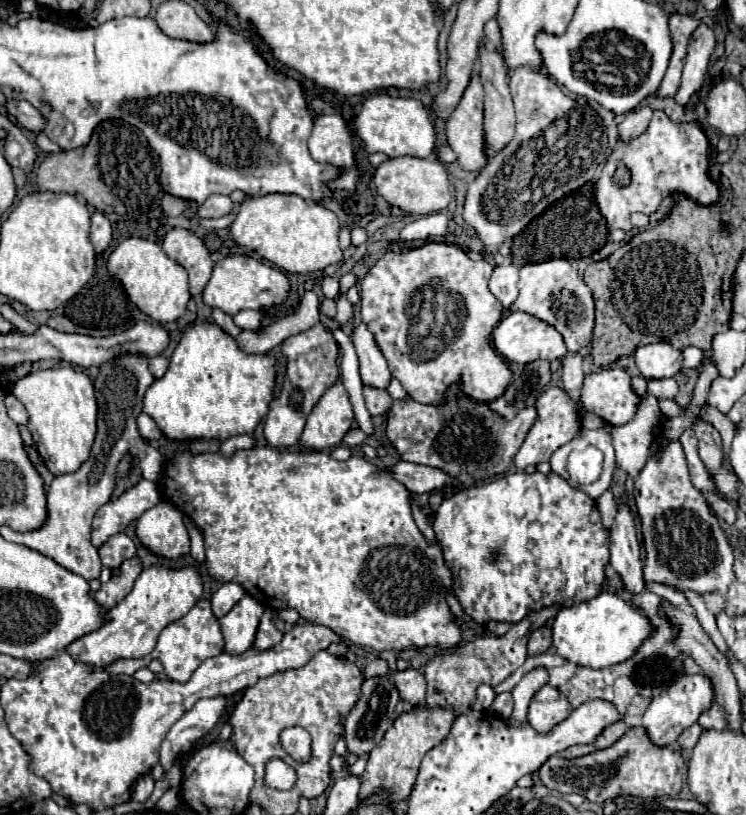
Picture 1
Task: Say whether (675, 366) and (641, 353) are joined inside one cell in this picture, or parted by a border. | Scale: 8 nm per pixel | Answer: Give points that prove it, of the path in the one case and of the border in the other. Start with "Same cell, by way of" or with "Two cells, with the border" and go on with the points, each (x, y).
Same cell, by way of (674, 367)

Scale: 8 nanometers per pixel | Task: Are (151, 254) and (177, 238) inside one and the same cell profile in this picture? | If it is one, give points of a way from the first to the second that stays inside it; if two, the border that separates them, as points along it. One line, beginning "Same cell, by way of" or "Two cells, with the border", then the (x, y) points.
Two cells, with the border (161, 244), (163, 252), (187, 271), (190, 292), (190, 300), (187, 305), (189, 313)

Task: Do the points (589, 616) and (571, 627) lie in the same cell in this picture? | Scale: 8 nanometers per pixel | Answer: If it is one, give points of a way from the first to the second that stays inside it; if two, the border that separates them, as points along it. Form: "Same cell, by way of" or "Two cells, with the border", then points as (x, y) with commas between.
Same cell, by way of (579, 619)

